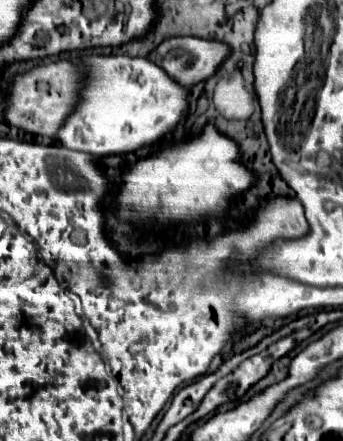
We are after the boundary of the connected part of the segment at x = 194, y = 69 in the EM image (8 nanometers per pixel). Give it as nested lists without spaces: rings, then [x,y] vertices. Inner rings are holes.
[[[174,37],[174,39],[164,41],[158,49],[154,49],[148,59],[158,61],[158,65],[168,75],[172,75],[178,83],[182,83],[186,87],[192,87],[192,85],[212,77],[230,55],[232,55],[232,47],[228,43],[224,43],[224,41],[196,39],[196,37]],[[176,51],[182,51],[182,55],[176,55]]]

